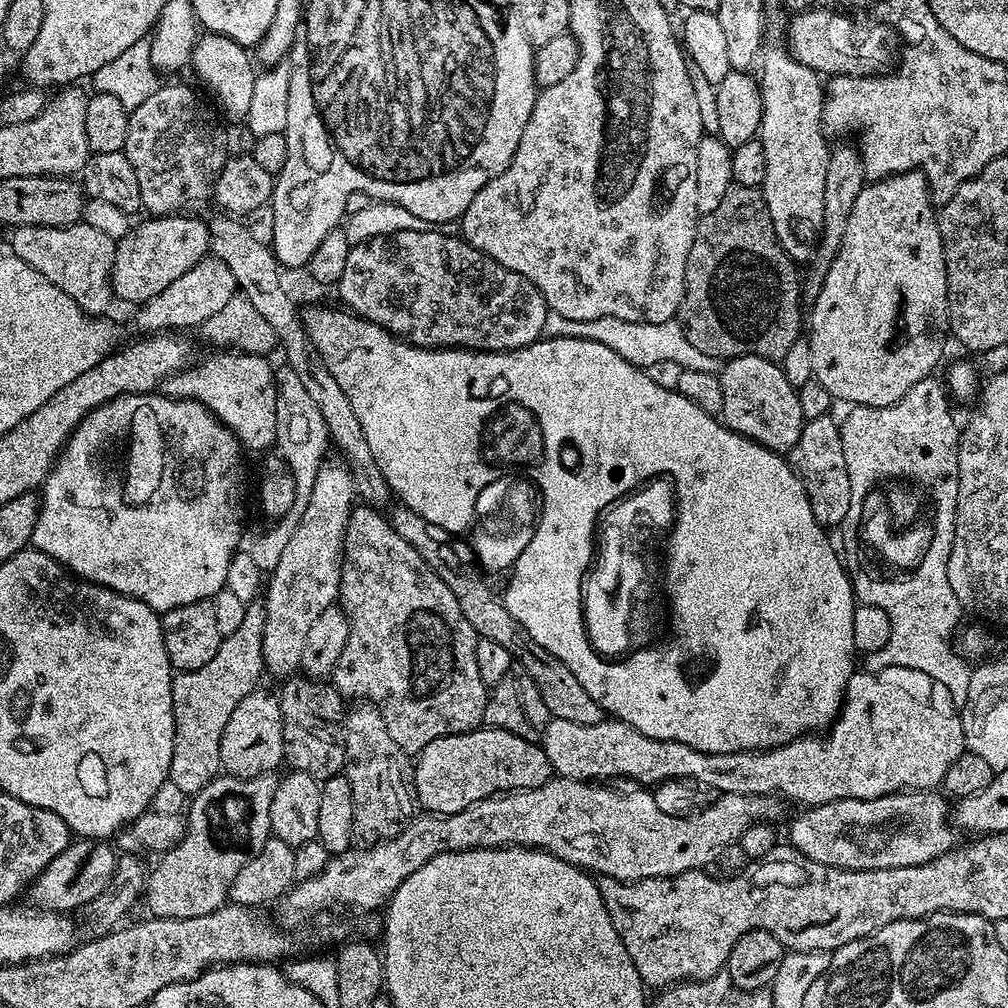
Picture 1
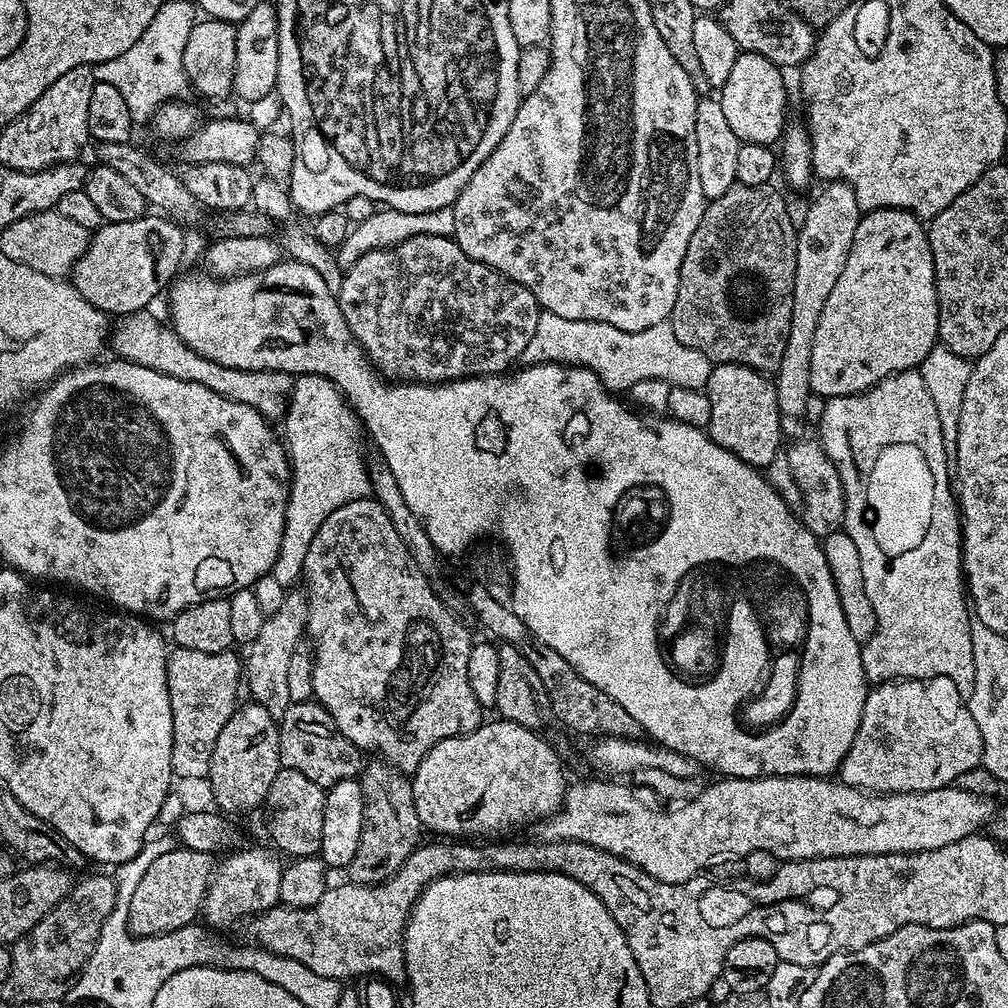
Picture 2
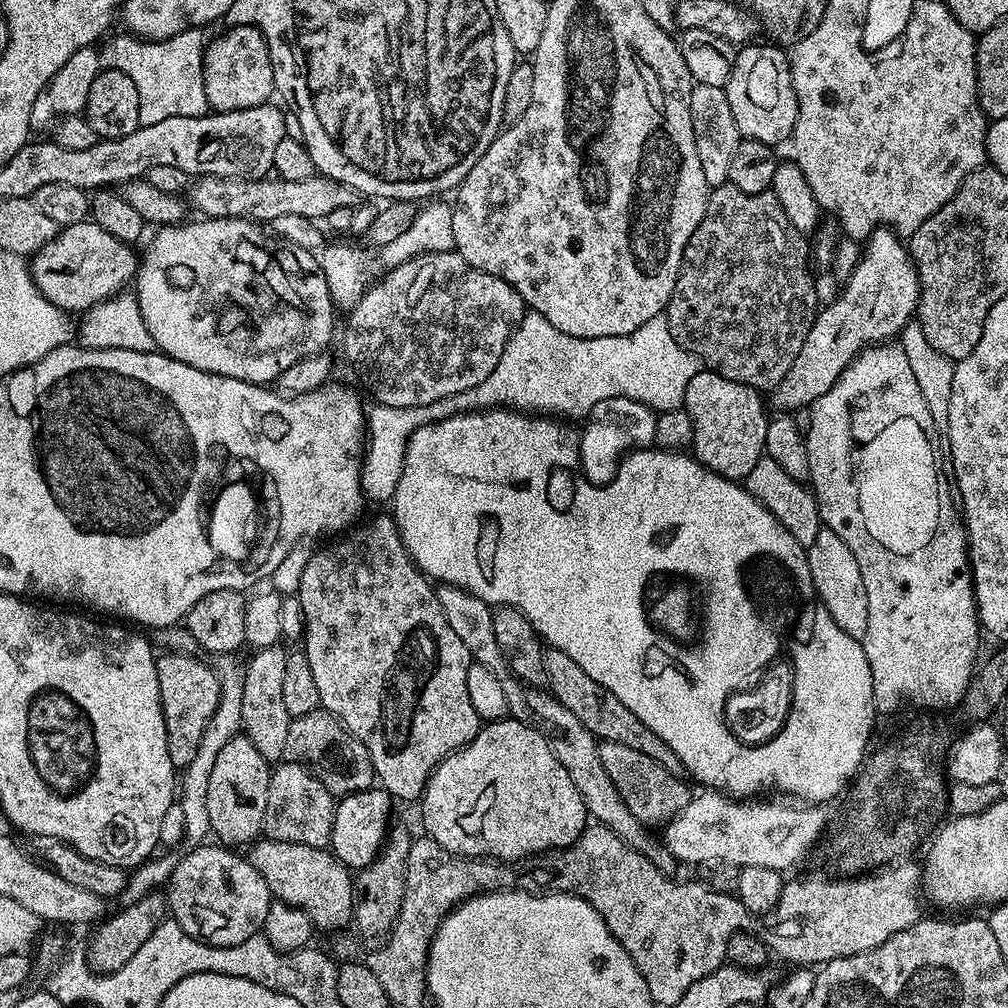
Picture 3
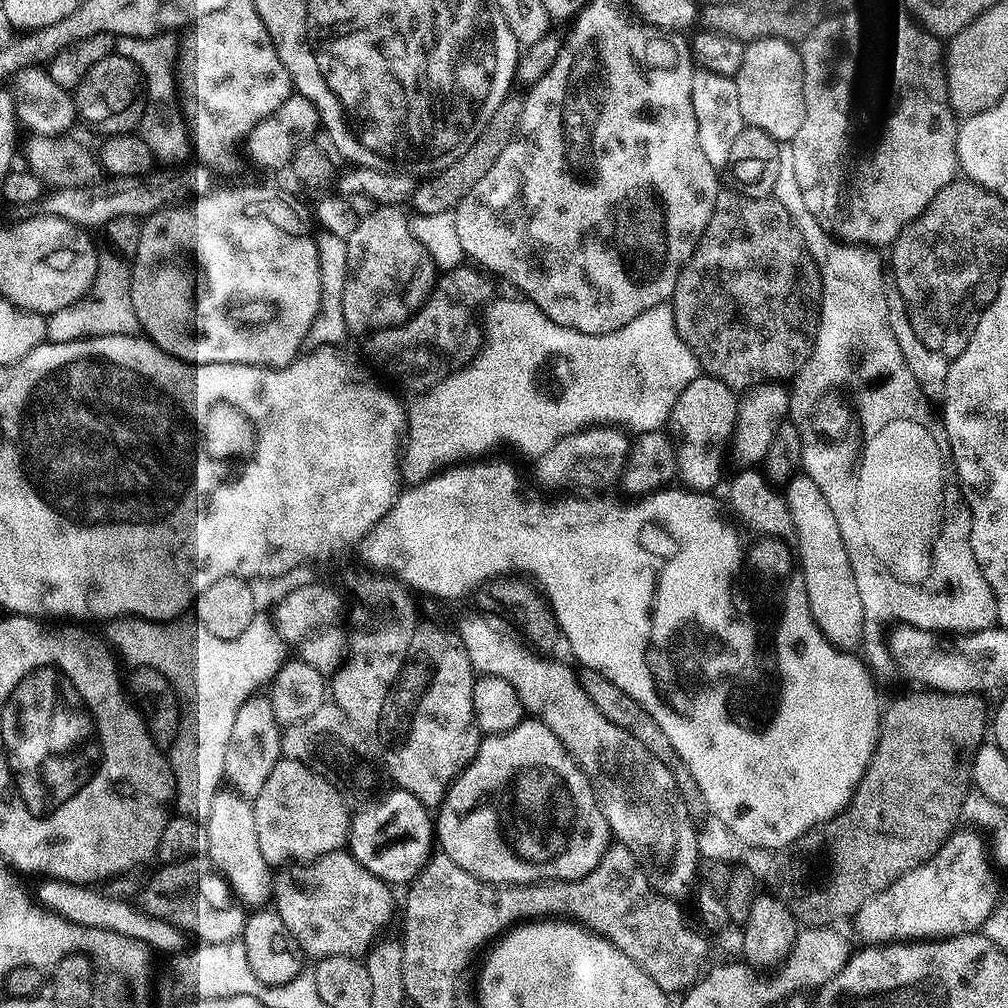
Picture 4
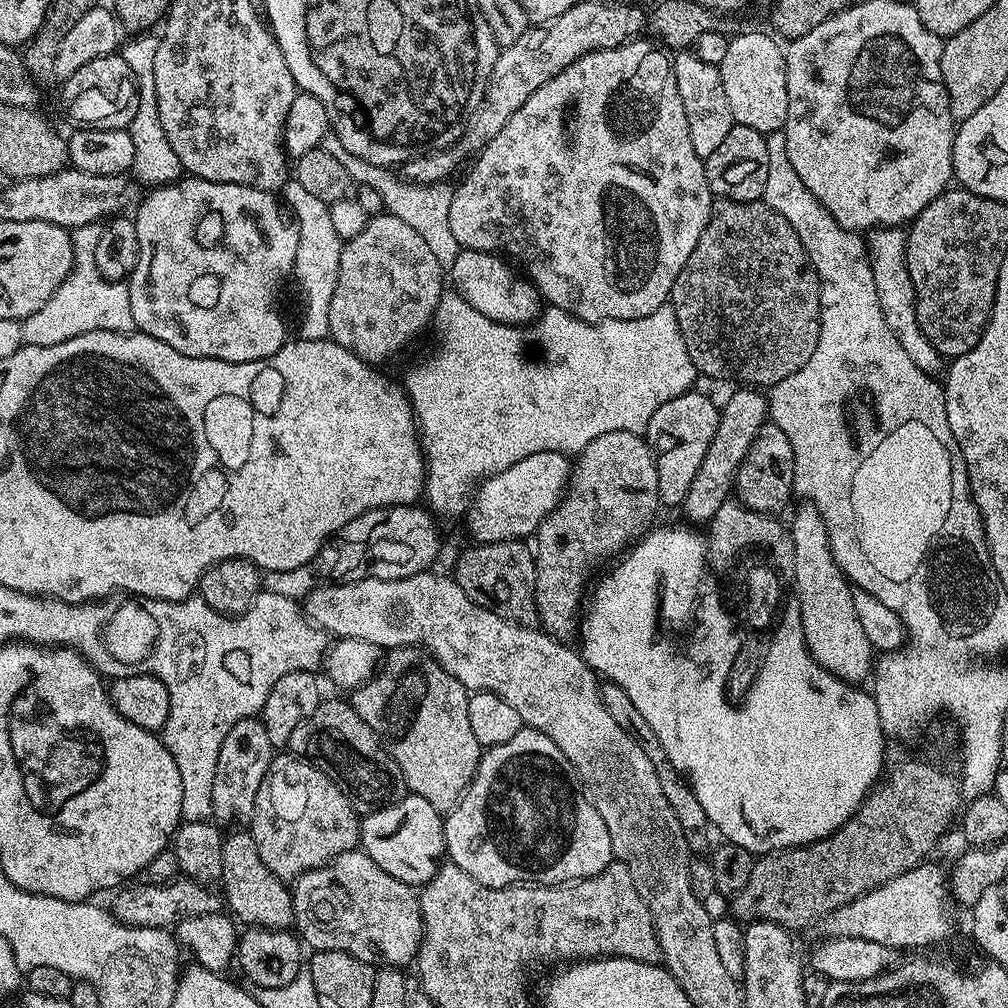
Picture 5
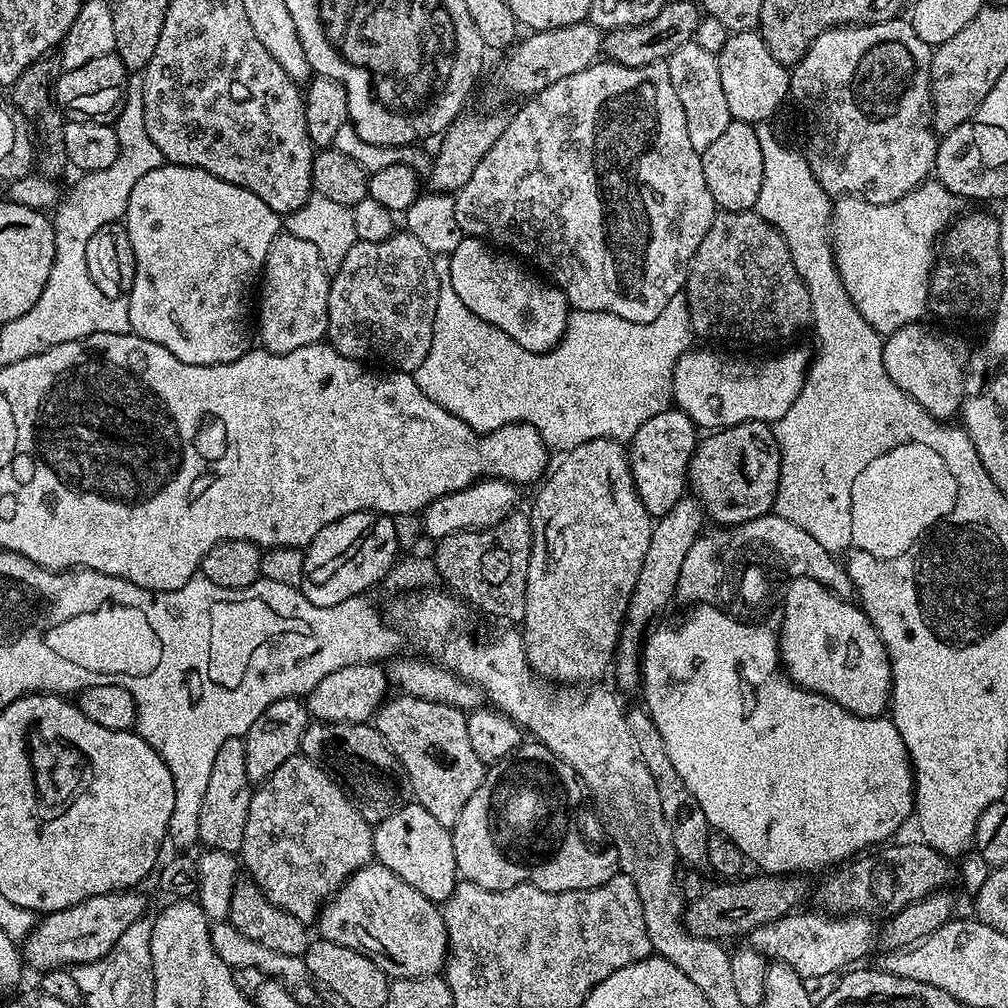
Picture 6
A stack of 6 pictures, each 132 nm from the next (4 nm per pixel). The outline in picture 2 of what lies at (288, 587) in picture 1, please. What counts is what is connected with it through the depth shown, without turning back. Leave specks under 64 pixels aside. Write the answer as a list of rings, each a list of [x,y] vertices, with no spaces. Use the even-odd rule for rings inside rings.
[[[296,590],[285,591],[281,609],[263,621],[257,637],[246,648],[246,692],[277,718],[283,716],[292,703],[288,688],[290,657],[294,654],[294,646],[305,639],[308,626],[308,597],[303,591],[292,591]]]

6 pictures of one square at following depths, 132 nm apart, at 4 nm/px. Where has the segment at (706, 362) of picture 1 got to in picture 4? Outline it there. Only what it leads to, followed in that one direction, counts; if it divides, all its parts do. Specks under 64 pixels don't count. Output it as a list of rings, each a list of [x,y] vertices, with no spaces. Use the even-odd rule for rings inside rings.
[[[527,298],[516,299],[520,300],[493,299],[487,305],[486,311],[488,313],[484,316],[484,324],[488,327],[488,333],[484,336],[484,344],[482,340],[482,347],[472,357],[472,363],[467,364],[465,368],[460,368],[456,372],[450,373],[445,380],[439,380],[427,392],[419,393],[413,399],[416,401],[412,405],[410,403],[407,405],[406,447],[402,452],[402,464],[407,471],[409,468],[412,472],[428,474],[433,470],[443,469],[445,466],[455,466],[461,462],[472,462],[483,457],[485,455],[484,451],[487,448],[494,447],[495,444],[509,444],[510,447],[517,448],[524,456],[539,458],[543,454],[553,451],[557,447],[555,444],[559,445],[568,436],[573,436],[574,433],[592,426],[588,424],[605,423],[604,425],[608,426],[627,426],[636,434],[654,432],[663,429],[667,425],[668,418],[674,410],[674,402],[682,394],[682,390],[686,390],[686,386],[690,386],[690,382],[694,382],[697,376],[701,375],[702,369],[698,358],[690,350],[690,346],[686,346],[686,342],[682,342],[682,338],[678,334],[676,323],[672,317],[671,303],[665,302],[646,310],[642,314],[638,314],[638,318],[626,322],[626,326],[622,326],[610,334],[582,334],[578,330],[567,328],[550,318],[546,318],[546,314],[542,314],[542,310],[538,310],[538,306],[532,300]]]

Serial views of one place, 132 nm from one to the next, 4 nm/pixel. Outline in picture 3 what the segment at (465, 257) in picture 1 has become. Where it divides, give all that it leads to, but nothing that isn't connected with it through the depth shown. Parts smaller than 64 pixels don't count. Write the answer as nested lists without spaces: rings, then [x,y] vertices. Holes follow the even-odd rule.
[[[454,250],[450,252],[424,252],[421,256],[415,256],[409,260],[399,261],[380,281],[376,288],[369,287],[361,296],[359,302],[347,313],[348,329],[344,332],[344,356],[352,363],[356,376],[368,387],[368,392],[373,396],[377,405],[386,408],[415,408],[423,410],[427,404],[436,404],[439,400],[448,400],[451,396],[460,396],[471,388],[480,388],[494,374],[498,362],[504,353],[504,347],[509,338],[512,337],[514,329],[526,315],[526,305],[522,294],[514,290],[510,282],[506,282],[500,276],[486,274],[486,270],[478,270],[466,262]]]

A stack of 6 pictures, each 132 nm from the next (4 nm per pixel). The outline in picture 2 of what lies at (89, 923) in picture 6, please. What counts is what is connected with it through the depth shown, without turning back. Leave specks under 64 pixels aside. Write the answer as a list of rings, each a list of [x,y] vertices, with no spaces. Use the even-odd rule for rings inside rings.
[[[256,848],[253,852],[236,850],[227,857],[224,865],[208,884],[208,893],[204,899],[202,920],[209,929],[224,928],[227,924],[247,921],[253,916],[277,907],[280,904],[280,887],[282,886],[282,864],[268,852]]]

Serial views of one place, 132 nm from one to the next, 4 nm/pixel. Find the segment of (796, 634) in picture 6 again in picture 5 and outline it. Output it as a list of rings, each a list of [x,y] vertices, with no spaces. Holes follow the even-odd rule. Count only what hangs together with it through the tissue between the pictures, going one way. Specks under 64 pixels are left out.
[[[807,502],[799,506],[801,508],[790,523],[790,547],[796,576],[794,587],[802,610],[801,633],[812,657],[823,668],[849,684],[859,685],[873,675],[874,649],[854,610],[853,585],[841,573],[840,564],[828,544],[828,531],[822,514],[818,514],[816,507]]]

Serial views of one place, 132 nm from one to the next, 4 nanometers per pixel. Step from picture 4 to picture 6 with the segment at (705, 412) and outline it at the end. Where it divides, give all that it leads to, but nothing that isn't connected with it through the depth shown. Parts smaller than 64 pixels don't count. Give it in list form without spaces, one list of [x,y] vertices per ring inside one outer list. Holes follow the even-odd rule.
[[[672,406],[654,414],[633,434],[627,445],[628,465],[636,483],[636,493],[642,498],[646,510],[653,518],[665,516],[686,494],[688,467],[698,443],[696,423],[685,412]]]

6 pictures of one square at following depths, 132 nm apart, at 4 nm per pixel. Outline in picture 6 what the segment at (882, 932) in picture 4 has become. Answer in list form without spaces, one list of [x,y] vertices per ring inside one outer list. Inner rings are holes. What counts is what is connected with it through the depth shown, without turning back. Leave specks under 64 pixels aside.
[[[796,910],[766,926],[758,926],[750,934],[750,947],[767,956],[769,961],[790,966],[794,974],[806,978],[822,978],[822,974],[840,974],[855,960],[860,960],[872,944],[877,943],[878,928],[863,914],[825,914],[823,911]]]

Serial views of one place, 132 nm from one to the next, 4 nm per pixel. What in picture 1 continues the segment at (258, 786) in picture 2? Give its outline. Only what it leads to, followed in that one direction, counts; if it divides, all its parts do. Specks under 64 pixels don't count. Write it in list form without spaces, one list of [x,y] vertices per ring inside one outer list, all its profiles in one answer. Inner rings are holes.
[[[260,686],[255,692],[246,694],[246,698],[234,706],[234,714],[230,714],[226,730],[222,730],[220,766],[227,775],[250,779],[264,773],[275,773],[276,767],[284,763],[284,723],[280,698],[275,691],[267,692],[264,686]]]

